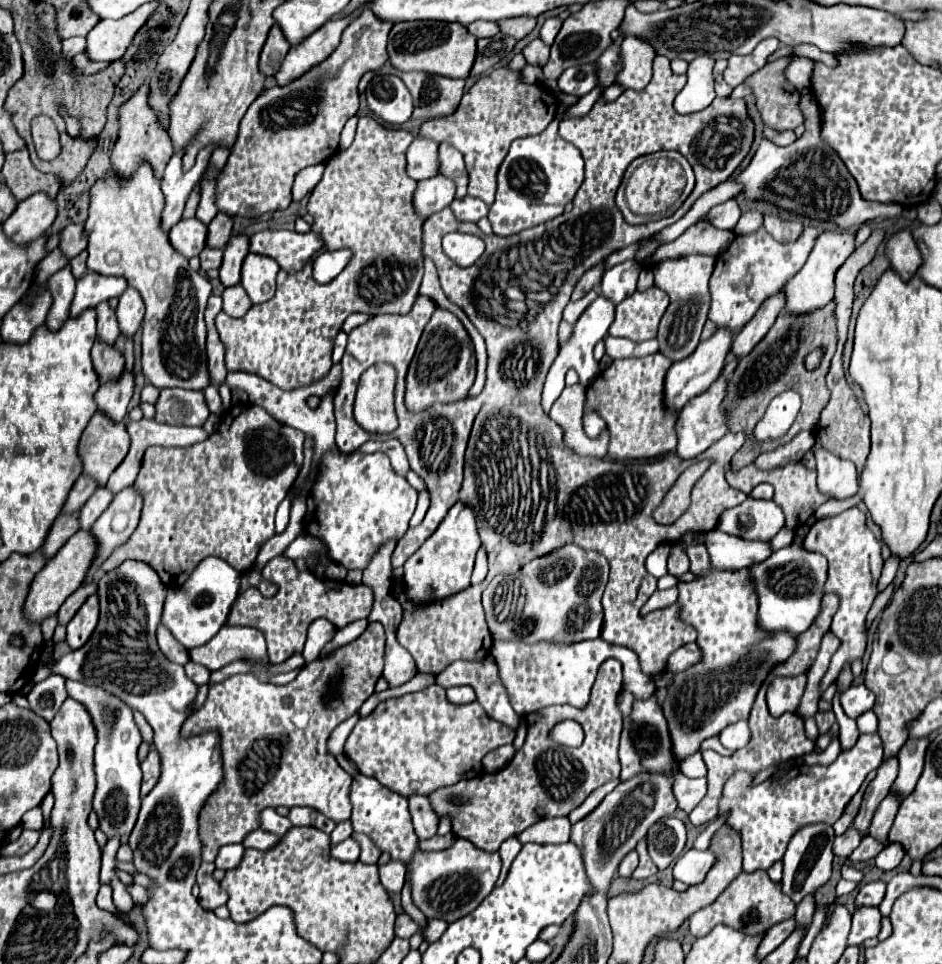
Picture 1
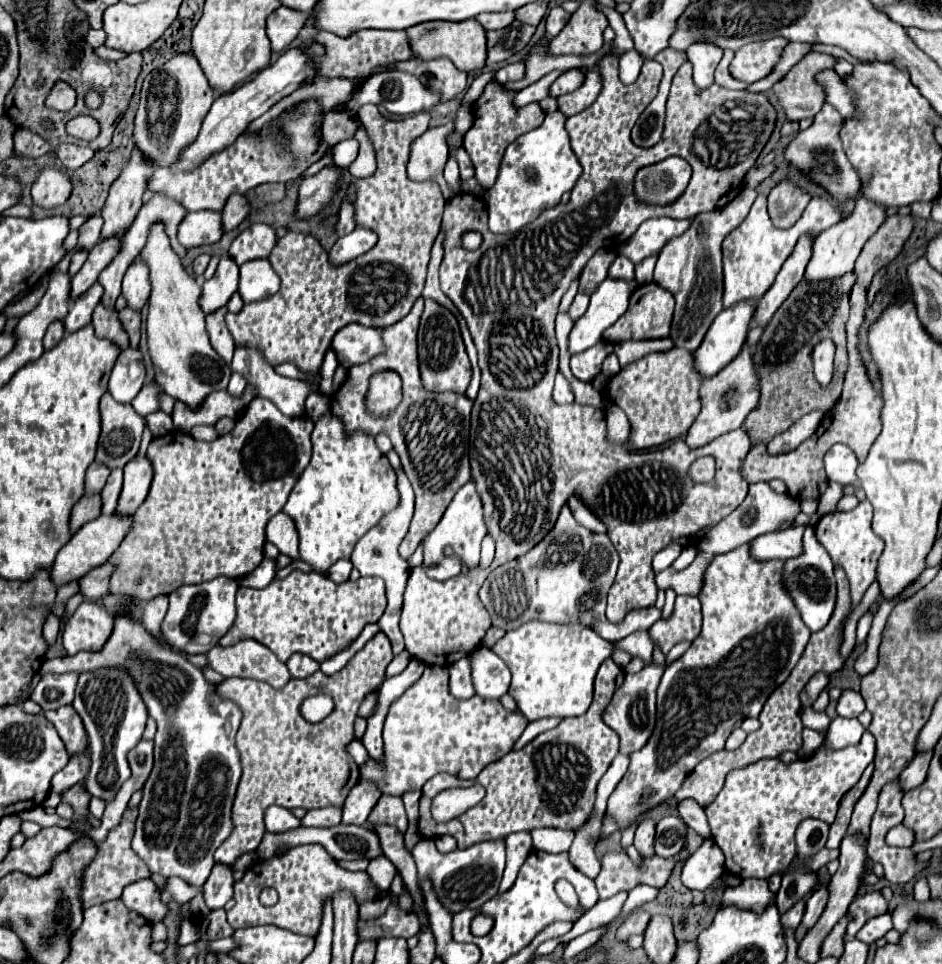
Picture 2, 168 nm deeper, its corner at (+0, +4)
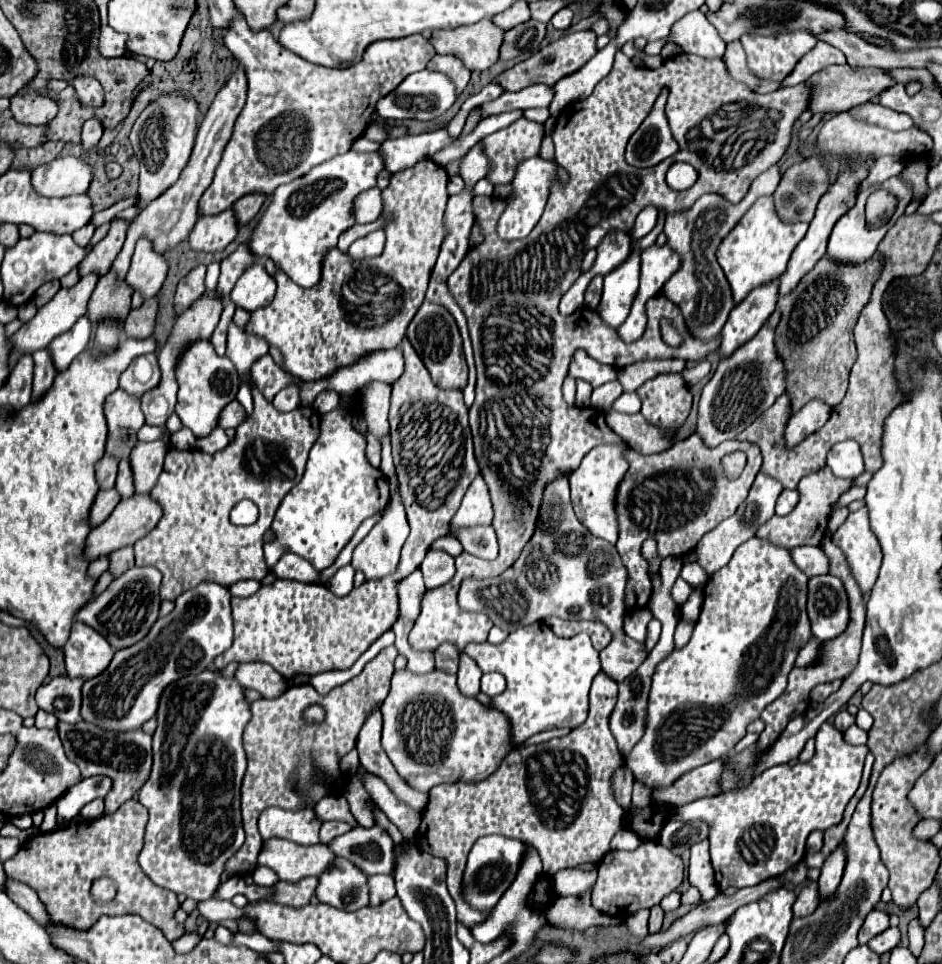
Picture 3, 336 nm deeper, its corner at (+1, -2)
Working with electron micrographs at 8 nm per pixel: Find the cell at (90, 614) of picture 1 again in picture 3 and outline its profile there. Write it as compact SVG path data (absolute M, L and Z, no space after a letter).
M75 622L65 644L65 666L69 678L95 678L111 662L115 650L109 642L83 622Z

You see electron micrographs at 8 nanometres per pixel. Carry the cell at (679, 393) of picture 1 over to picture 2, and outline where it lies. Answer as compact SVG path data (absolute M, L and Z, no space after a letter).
M752 300L748 302L742 302L742 304L736 304L728 310L722 310L712 326L708 328L700 348L692 354L692 366L696 368L696 372L700 372L702 378L710 378L710 376L716 376L732 358L736 358L736 354L742 350L744 342L746 342L746 334L748 334L748 326L750 326L750 320L752 320L752 314L756 310L756 304Z

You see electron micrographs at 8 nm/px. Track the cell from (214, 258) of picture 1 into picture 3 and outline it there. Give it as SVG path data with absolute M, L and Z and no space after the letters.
M197 266L177 286L177 294L175 294L175 302L173 302L175 318L183 310L191 308L191 304L197 302L199 296L203 296L203 294L205 294L205 266Z

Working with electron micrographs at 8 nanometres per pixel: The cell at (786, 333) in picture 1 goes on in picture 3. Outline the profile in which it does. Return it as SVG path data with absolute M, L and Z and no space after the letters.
M875 252L859 266L835 266L827 254L807 272L791 294L779 298L781 322L775 330L775 346L787 366L787 394L791 396L793 412L801 410L809 400L821 398L829 406L837 406L849 382L851 366L855 364L853 328L859 310L869 302L873 284L879 280L883 256Z

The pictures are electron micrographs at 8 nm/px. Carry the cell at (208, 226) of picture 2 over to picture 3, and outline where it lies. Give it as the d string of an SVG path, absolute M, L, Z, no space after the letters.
M233 208L217 216L201 216L189 234L189 244L193 250L219 252L235 240L237 228L237 216Z

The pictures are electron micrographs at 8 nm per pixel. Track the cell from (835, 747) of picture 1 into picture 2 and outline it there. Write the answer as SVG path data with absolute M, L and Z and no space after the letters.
M844 690L838 700L836 710L838 710L838 716L842 716L842 718L856 718L858 714L862 714L866 710L864 698L856 690Z

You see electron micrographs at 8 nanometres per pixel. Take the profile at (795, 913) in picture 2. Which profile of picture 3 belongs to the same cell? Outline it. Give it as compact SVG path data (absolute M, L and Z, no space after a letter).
M811 882L807 886L803 886L803 890L799 892L795 904L793 904L793 914L795 918L799 916L807 916L811 914L817 906L819 906L819 884L817 882Z

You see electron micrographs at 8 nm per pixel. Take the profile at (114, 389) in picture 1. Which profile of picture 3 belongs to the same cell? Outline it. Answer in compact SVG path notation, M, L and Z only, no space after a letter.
M151 354L151 364L153 364L153 376L149 378L149 382L145 382L145 384L143 384L143 382L137 382L135 376L133 376L133 366L131 366L131 368L127 368L127 370L121 374L119 386L121 386L125 392L129 392L129 394L137 394L137 396L141 396L143 392L155 388L155 386L159 384L159 378L161 378L159 364L157 364L157 356L155 356L155 354Z

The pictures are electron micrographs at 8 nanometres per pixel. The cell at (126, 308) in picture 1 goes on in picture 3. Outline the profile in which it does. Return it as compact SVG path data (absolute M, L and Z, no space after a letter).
M139 238L135 252L133 252L133 260L131 260L131 268L127 272L127 284L131 284L135 290L139 290L143 294L143 298L153 298L169 272L169 264L165 262L163 254L153 250L153 244L149 238Z

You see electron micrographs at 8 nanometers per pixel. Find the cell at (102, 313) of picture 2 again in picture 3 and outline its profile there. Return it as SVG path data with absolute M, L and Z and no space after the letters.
M109 272L99 278L97 288L89 300L89 320L97 324L105 318L127 318L131 310L131 294L133 288L127 286L125 280L119 280L115 272Z

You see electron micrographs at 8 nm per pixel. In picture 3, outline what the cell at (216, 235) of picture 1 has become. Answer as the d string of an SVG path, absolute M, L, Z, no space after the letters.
M255 192L255 194L247 194L247 196L239 198L239 200L233 204L233 208L235 208L235 212L237 212L237 220L239 220L241 226L247 224L249 220L253 220L253 218L257 216L257 212L261 210L265 198L267 198L265 194Z

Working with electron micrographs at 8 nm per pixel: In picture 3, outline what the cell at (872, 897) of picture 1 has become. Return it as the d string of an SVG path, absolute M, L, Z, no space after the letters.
M873 910L859 930L859 944L867 944L871 938L885 932L887 928L889 928L889 916L881 910Z

